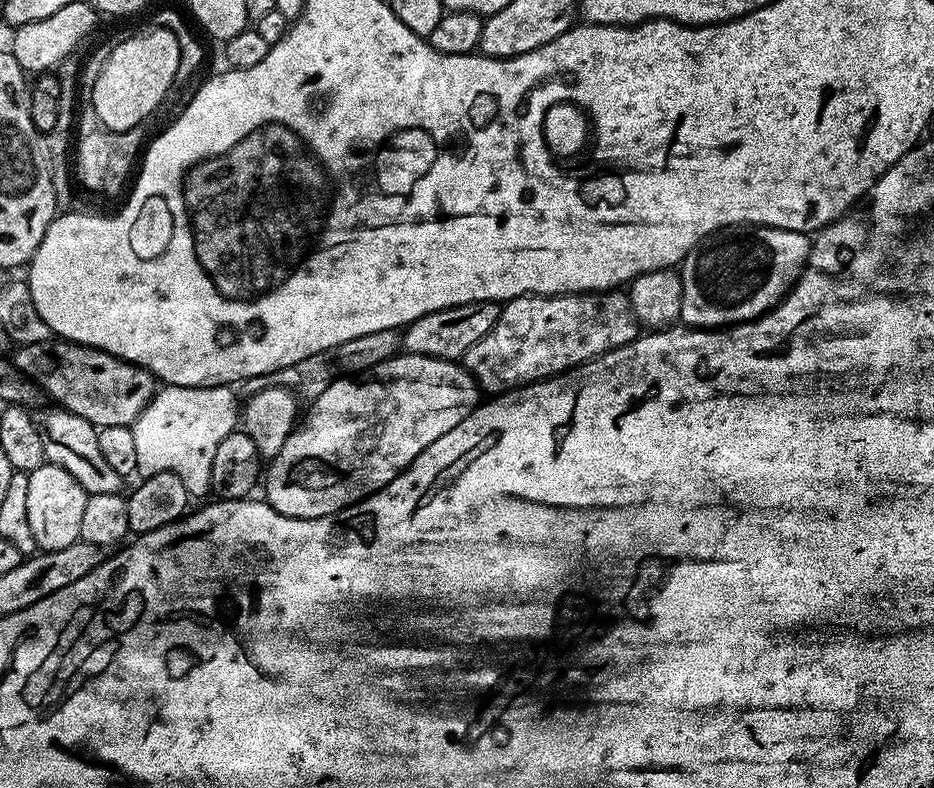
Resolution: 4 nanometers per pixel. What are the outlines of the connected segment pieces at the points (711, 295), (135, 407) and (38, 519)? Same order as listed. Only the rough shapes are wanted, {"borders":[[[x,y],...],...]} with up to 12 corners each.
{"borders":[[[719,228],[679,269],[680,320],[715,330],[775,308],[803,232]],[[53,338],[12,365],[97,430],[131,426],[156,394],[146,368]],[[64,467],[28,473],[26,511],[41,551],[80,540],[89,494]]]}

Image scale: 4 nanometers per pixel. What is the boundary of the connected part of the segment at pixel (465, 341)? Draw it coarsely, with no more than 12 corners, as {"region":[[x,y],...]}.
{"region":[[499,300],[428,312],[402,332],[409,356],[459,361],[494,330]]}

